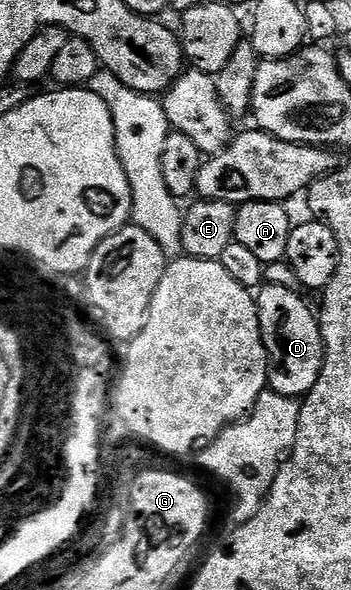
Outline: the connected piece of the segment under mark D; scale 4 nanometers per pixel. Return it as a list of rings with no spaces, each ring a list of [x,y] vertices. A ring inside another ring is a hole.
[[[269,284],[263,285],[256,294],[262,339],[270,357],[269,389],[275,390],[280,396],[299,400],[309,394],[316,380],[320,380],[326,359],[326,346],[322,343],[318,314],[310,311],[309,304],[301,297],[303,295],[299,291]]]

